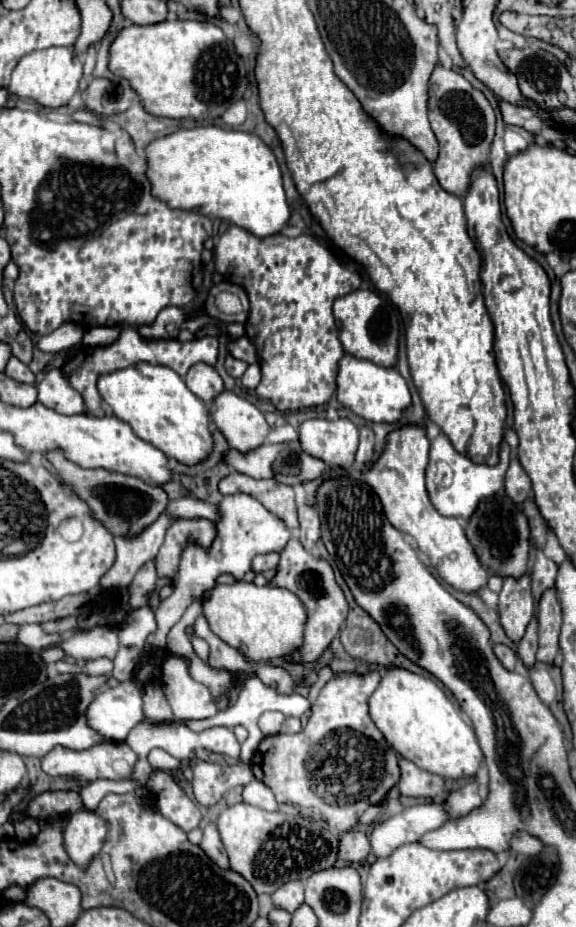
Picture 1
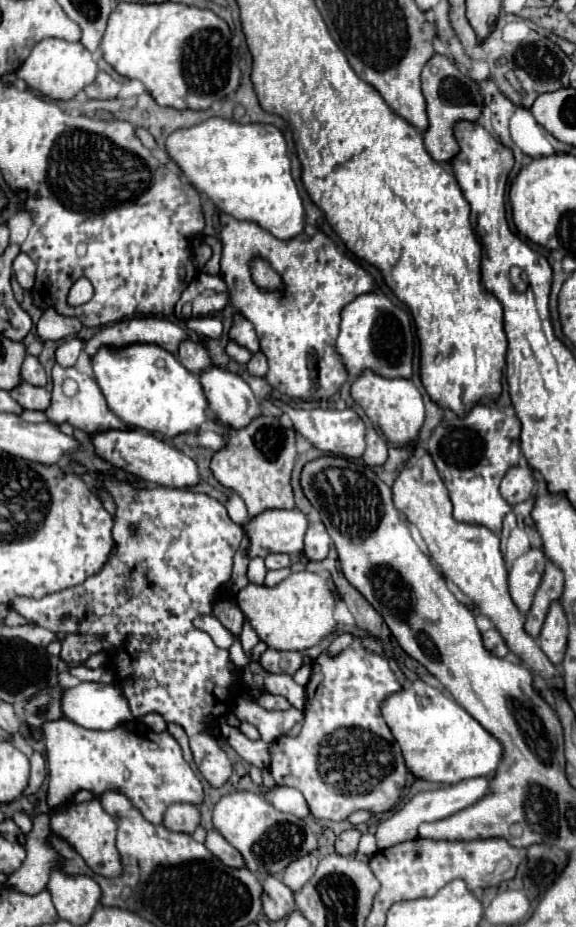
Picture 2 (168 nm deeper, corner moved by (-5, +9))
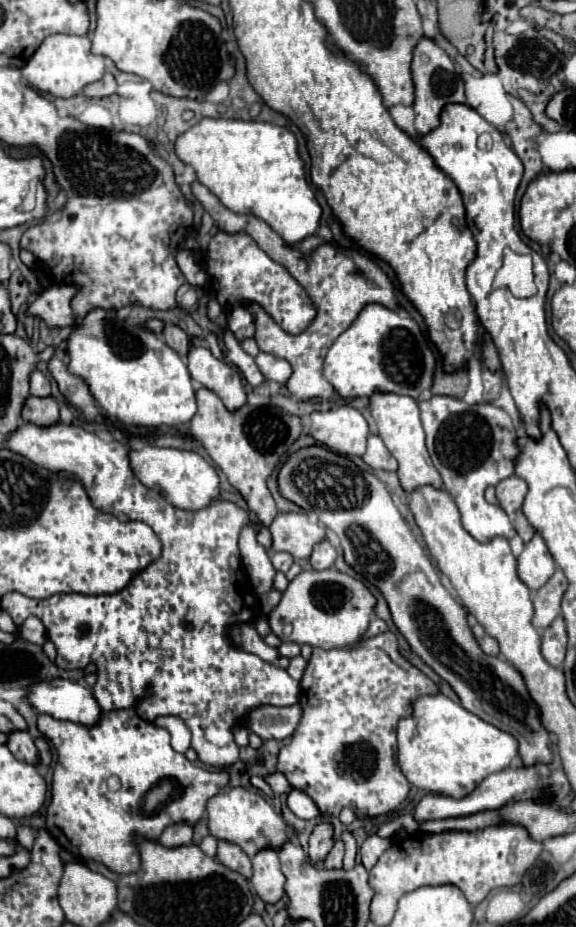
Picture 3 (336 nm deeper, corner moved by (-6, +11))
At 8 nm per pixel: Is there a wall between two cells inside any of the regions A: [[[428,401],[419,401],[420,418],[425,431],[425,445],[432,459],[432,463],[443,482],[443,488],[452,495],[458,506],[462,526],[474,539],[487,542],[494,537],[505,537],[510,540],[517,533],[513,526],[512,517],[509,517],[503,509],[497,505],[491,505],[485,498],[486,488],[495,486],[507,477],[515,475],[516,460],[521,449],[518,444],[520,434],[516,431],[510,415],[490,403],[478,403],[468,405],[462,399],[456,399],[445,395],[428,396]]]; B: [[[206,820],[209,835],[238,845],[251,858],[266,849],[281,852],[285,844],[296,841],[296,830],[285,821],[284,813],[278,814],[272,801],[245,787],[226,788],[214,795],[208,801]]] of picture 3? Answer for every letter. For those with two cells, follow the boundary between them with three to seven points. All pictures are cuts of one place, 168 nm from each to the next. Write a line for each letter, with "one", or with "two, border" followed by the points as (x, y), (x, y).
A: one
B: one

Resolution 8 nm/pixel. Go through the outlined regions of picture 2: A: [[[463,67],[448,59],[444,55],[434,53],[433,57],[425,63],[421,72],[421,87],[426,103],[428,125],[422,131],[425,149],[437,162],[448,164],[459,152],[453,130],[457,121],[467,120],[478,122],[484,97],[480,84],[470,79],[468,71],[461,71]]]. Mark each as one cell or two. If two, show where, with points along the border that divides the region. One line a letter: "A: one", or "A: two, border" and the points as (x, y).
A: one

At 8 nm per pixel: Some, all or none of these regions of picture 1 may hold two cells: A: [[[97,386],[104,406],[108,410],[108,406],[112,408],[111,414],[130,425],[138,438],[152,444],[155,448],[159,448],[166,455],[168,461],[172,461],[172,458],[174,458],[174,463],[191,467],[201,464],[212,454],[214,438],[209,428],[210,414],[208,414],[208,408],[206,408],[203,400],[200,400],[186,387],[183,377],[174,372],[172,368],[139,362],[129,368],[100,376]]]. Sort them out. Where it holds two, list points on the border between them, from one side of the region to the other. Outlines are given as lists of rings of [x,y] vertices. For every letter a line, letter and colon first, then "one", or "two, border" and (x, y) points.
A: one

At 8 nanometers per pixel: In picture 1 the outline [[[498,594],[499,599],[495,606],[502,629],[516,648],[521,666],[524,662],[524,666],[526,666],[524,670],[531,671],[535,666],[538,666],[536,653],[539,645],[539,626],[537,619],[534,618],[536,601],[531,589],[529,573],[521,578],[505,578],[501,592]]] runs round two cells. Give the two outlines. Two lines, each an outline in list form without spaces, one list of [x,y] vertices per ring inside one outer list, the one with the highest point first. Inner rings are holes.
[[[529,573],[521,578],[505,578],[495,606],[506,637],[513,646],[522,640],[528,625],[535,617],[535,598]]]
[[[534,618],[528,625],[522,640],[515,646],[521,666],[523,662],[524,666],[526,666],[524,670],[531,671],[535,666],[538,666],[536,661],[538,645],[539,626],[537,619]]]

